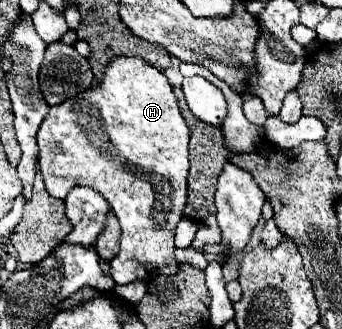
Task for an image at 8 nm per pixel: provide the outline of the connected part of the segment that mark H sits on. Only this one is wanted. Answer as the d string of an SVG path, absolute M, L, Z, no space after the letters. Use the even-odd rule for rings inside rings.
M118 56L110 62L110 66L106 68L106 74L104 74L104 80L102 84L86 90L84 94L78 94L76 98L70 98L58 106L52 106L48 116L44 118L44 122L40 124L40 130L38 130L38 148L40 148L40 156L38 156L38 162L42 160L42 176L44 176L44 184L46 184L46 190L50 196L54 198L66 198L68 192L78 184L78 186L88 186L96 192L100 192L112 212L118 216L120 220L120 226L122 226L122 240L120 240L120 252L116 258L112 258L110 266L112 266L112 278L116 284L128 284L128 282L134 282L134 280L150 280L158 274L176 274L178 272L178 262L174 260L174 230L176 230L176 224L182 220L182 212L184 212L184 206L186 206L186 200L188 200L188 126L178 110L178 102L176 102L176 96L172 92L172 86L168 84L166 76L162 70L146 64L140 56L132 56L132 58L126 58L126 56Z

